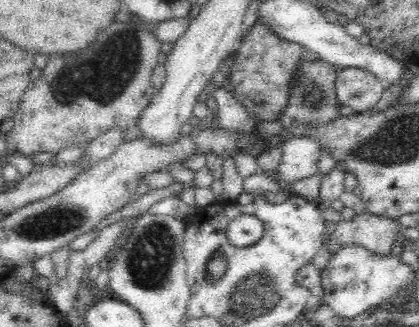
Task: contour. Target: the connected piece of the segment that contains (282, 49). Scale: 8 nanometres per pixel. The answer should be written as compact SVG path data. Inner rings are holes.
M257 20L243 36L236 54L228 79L232 96L258 121L280 119L287 104L292 74L305 55L304 47L278 37L264 22Z

